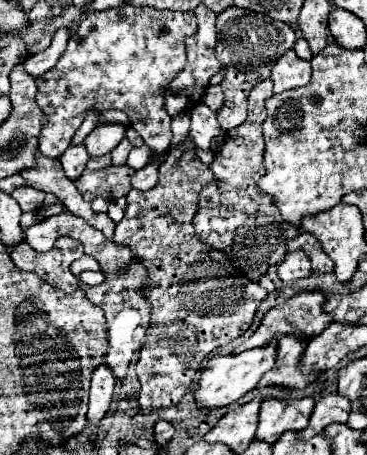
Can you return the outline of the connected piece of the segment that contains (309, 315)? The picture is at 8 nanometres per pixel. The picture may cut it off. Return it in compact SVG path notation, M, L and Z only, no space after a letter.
M305 289L305 291L297 293L297 295L293 295L293 297L287 299L283 305L269 309L269 311L263 315L263 319L261 319L257 331L255 331L247 341L243 341L243 343L235 349L235 353L237 353L237 351L247 351L247 349L253 349L253 347L267 345L277 333L279 333L279 335L291 333L291 335L299 335L299 337L305 337L305 339L307 339L307 337L311 339L311 337L319 335L319 333L333 321L333 317L323 309L323 305L325 305L325 293L323 293L321 289Z

